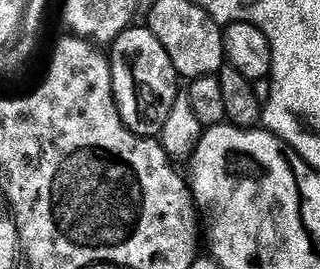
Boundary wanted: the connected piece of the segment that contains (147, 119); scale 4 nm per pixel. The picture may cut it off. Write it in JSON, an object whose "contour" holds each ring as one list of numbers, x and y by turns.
{"contour":[[145,25,130,26,109,47,110,71,118,111,125,126,139,138,149,138,161,131,168,120,170,109,179,97,180,75,172,64,164,44]]}

